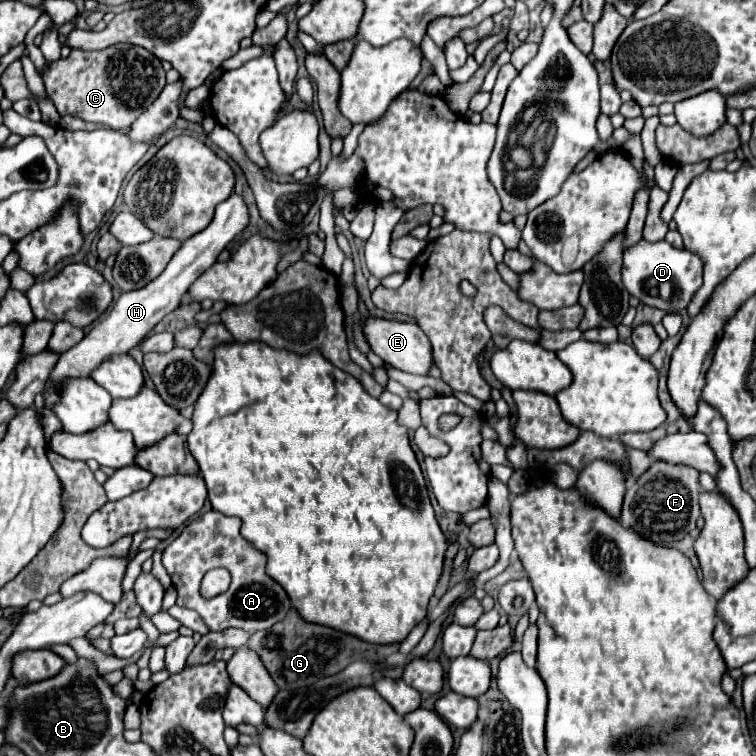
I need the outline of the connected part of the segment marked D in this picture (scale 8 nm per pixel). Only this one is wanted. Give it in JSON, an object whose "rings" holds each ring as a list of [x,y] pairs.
{"rings":[[[639,240],[637,244],[629,246],[623,254],[623,286],[643,304],[661,308],[663,312],[681,312],[691,302],[695,290],[703,284],[703,262],[697,254],[689,250],[673,248],[669,242],[647,242]]]}

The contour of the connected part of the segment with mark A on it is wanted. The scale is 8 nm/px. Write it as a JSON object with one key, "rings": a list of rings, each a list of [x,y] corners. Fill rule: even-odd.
{"rings":[[[211,510],[195,520],[191,520],[183,532],[163,550],[163,566],[171,574],[173,586],[177,588],[177,606],[191,608],[201,614],[211,632],[221,632],[225,628],[243,628],[247,632],[267,630],[273,624],[281,622],[289,608],[291,600],[281,584],[275,584],[271,576],[265,572],[267,556],[257,552],[253,544],[243,540],[239,534],[239,520],[221,516],[221,512]],[[213,568],[227,568],[231,572],[231,586],[227,592],[205,598],[201,594],[201,580],[205,572]]]}

